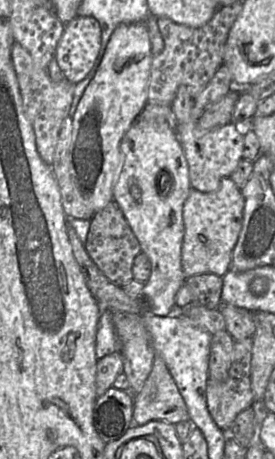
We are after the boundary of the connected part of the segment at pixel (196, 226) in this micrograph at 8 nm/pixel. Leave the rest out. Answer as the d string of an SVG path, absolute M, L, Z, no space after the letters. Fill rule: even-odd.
M223 178L220 187L210 193L191 189L183 206L184 237L181 265L186 278L209 273L224 276L231 267L233 249L243 222L244 198L241 190L229 178Z

